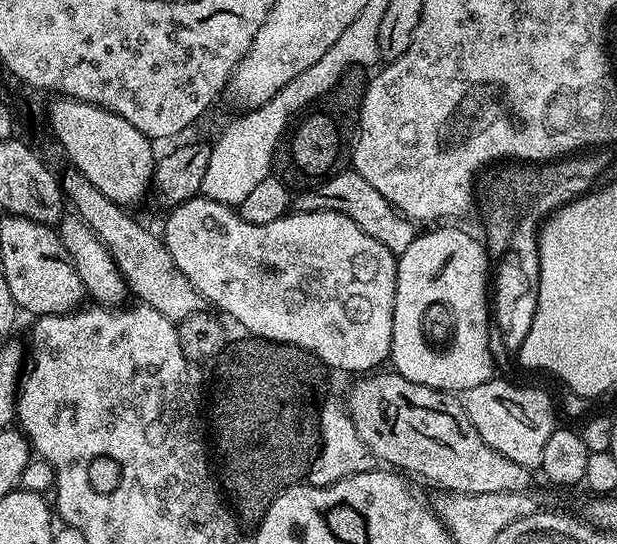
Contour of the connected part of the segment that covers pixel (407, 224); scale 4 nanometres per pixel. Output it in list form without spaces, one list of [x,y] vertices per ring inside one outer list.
[[[351,170],[334,176],[332,180],[326,180],[324,184],[300,189],[292,197],[290,209],[299,213],[342,212],[344,216],[357,222],[357,226],[361,226],[361,230],[365,230],[369,238],[377,238],[381,246],[396,254],[409,250],[417,235],[416,221],[409,220],[403,213],[398,212],[384,196],[377,194],[377,190],[373,190],[373,186],[369,186],[369,182],[365,182],[365,178],[356,176]]]

